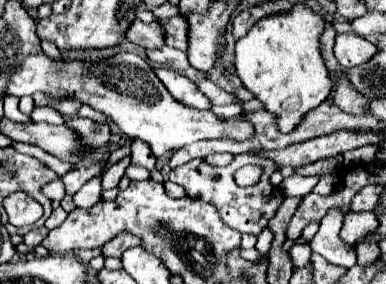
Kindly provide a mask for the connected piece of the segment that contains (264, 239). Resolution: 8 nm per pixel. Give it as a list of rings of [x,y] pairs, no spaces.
[[[265,227],[261,233],[259,233],[259,239],[257,239],[257,251],[263,255],[261,259],[265,259],[265,253],[271,249],[271,243],[273,243],[273,231],[269,227]]]

